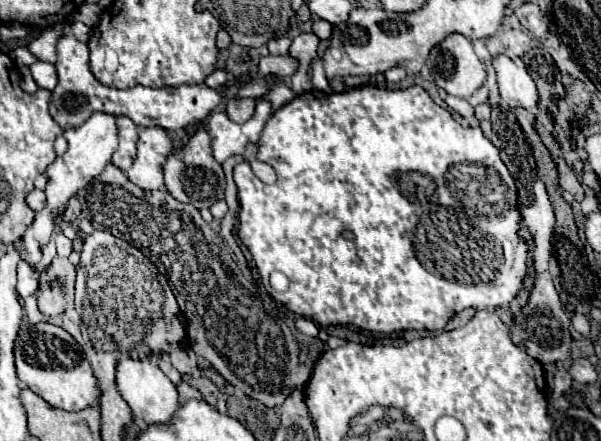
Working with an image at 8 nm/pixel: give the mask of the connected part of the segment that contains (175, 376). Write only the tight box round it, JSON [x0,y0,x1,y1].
[159,357,181,385]

